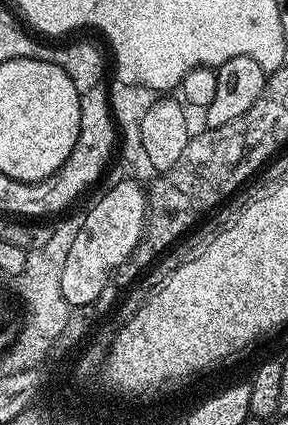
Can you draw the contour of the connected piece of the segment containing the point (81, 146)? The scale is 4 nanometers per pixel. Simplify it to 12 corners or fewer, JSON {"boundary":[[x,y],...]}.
{"boundary":[[110,94],[81,95],[80,135],[26,189],[26,219],[69,210],[116,153]]}

